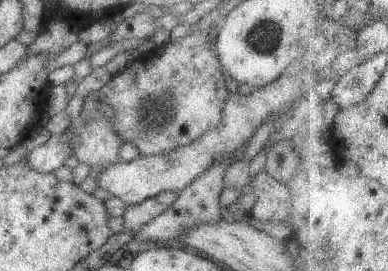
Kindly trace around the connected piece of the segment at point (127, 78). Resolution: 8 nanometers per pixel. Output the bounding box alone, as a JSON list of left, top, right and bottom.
[95,28,228,154]

